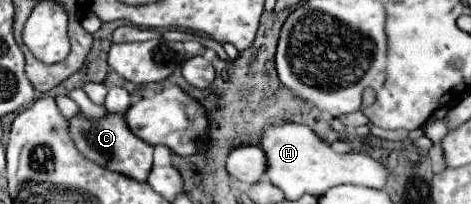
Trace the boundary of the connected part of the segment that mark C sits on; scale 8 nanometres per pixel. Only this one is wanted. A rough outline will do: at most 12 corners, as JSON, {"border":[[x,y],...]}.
{"border":[[120,113],[68,119],[76,149],[104,169],[146,181],[152,145]]}

